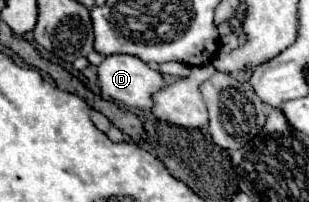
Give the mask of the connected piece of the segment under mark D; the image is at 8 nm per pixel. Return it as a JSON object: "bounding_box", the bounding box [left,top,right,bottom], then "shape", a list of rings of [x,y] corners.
{"bounding_box":[97,55,165,109],"shape":[[[109,55],[101,61],[101,65],[97,67],[97,85],[101,89],[101,97],[109,99],[109,101],[115,101],[117,105],[123,105],[123,107],[137,107],[137,109],[151,109],[153,103],[151,103],[151,95],[155,91],[159,91],[165,81],[161,77],[161,73],[143,63],[139,57],[133,57],[133,55]]]}

